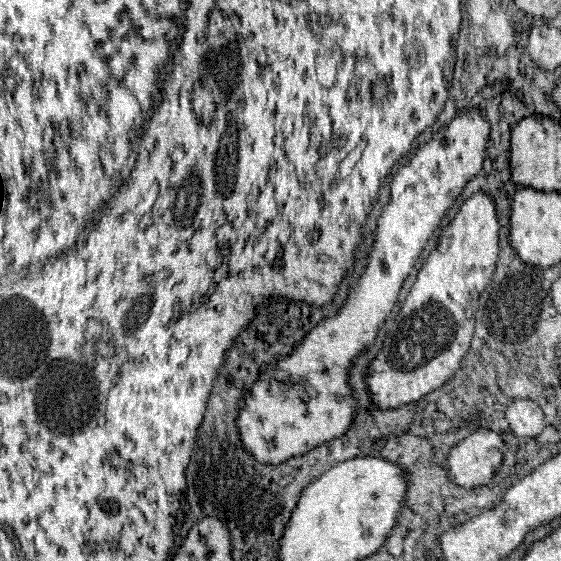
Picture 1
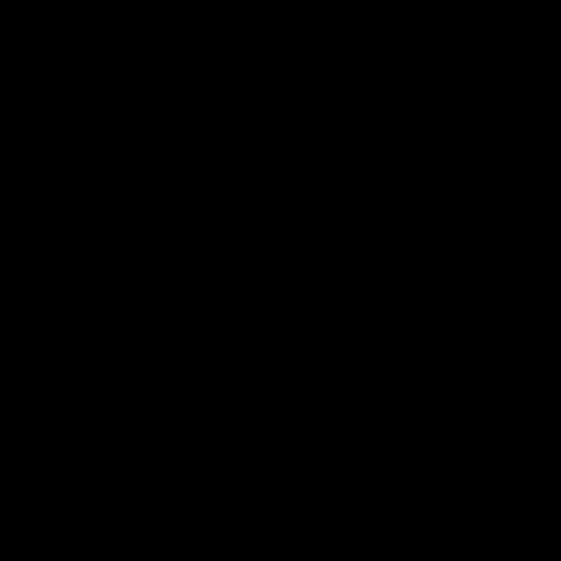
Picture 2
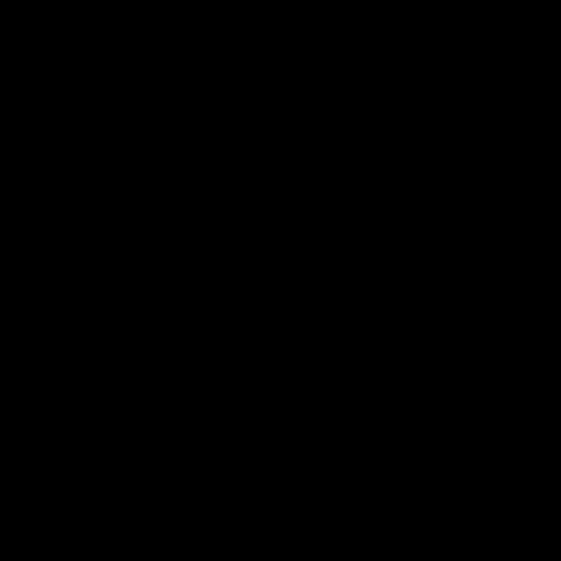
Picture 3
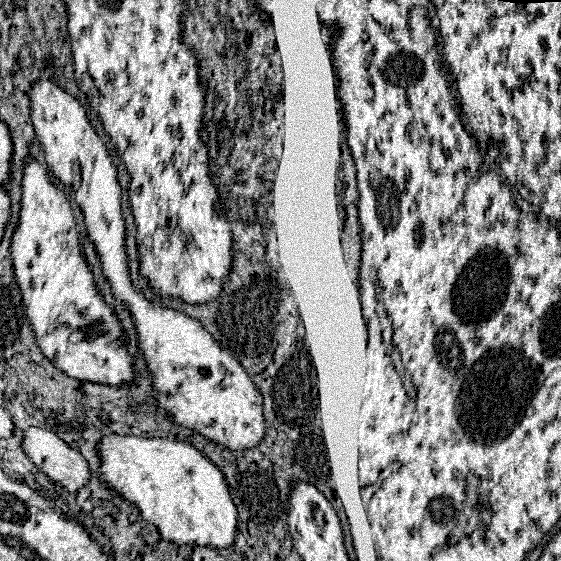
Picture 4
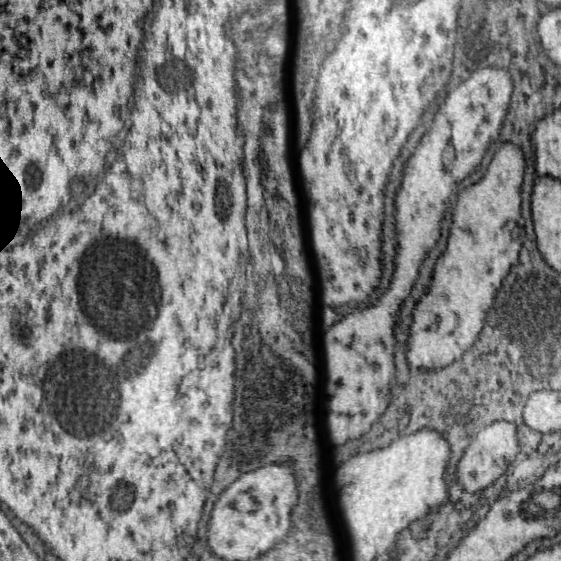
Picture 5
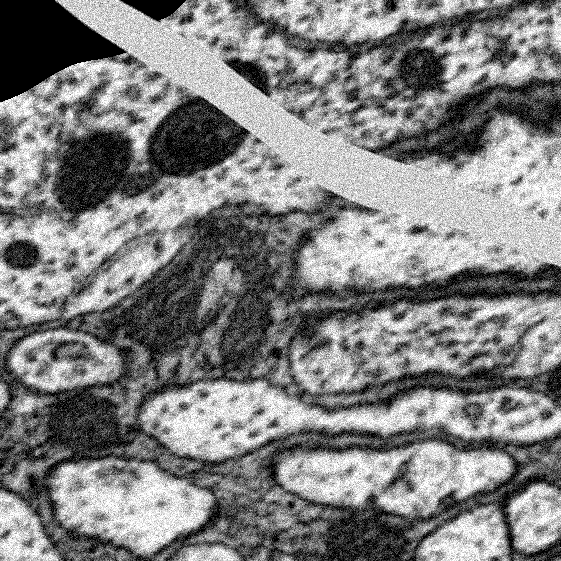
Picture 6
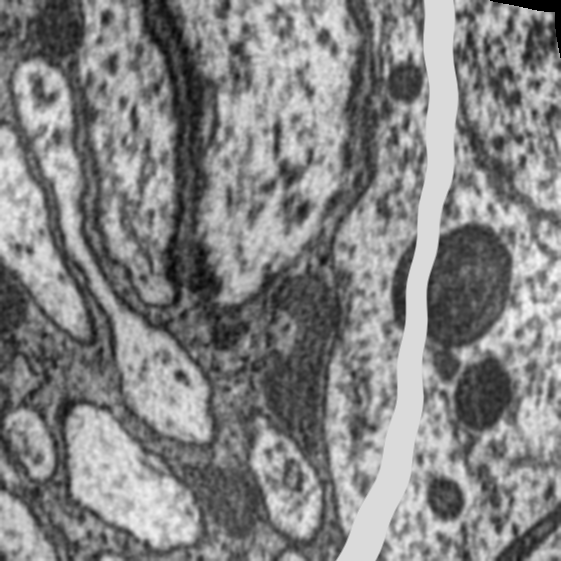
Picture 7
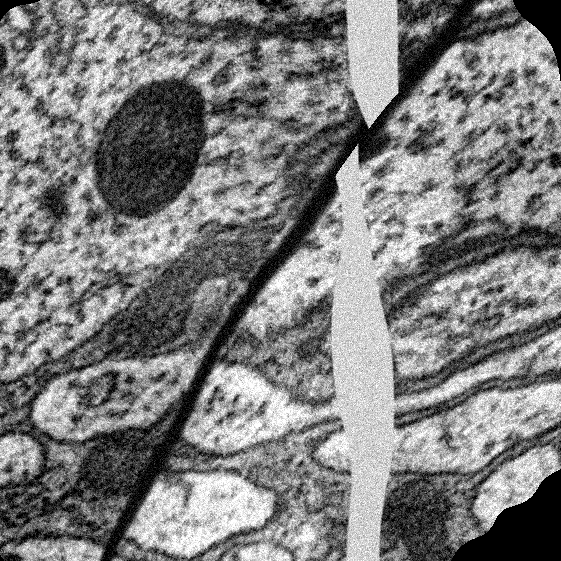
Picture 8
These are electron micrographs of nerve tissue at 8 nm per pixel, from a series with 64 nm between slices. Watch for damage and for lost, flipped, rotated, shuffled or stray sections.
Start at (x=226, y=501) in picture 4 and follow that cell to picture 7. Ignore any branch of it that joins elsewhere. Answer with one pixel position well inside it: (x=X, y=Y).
(x=110, y=473)

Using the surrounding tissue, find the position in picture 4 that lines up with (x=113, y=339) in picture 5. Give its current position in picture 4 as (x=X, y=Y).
(x=476, y=337)

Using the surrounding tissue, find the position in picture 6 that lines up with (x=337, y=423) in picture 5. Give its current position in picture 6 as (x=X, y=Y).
(x=179, y=429)

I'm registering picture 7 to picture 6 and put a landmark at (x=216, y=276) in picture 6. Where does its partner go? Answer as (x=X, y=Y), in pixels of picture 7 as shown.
(x=286, y=334)

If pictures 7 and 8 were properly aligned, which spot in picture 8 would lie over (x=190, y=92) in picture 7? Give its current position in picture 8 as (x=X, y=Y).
(x=478, y=235)

